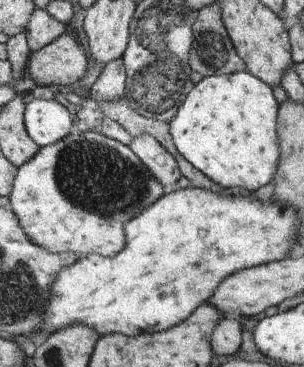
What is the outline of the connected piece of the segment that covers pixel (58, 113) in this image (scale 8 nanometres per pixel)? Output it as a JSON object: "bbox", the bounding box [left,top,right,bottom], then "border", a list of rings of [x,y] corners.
{"bbox":[26,98,73,147],"border":[[[34,98],[26,104],[26,130],[41,146],[47,147],[65,138],[73,126],[71,114],[55,99]]]}

